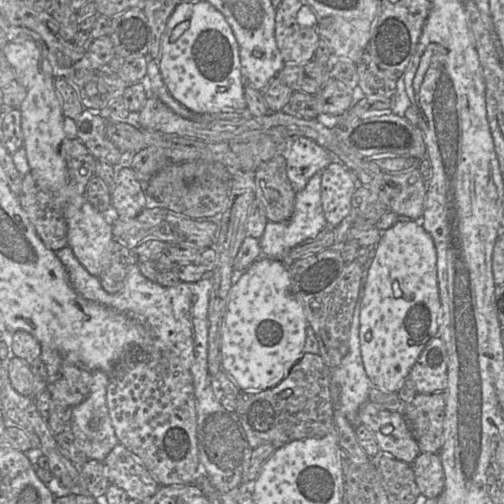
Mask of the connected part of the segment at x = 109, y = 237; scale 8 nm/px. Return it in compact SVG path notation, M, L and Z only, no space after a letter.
M78 195L66 204L65 219L68 227L68 247L82 266L98 277L107 268L111 258L114 241L111 220L96 210L84 195Z

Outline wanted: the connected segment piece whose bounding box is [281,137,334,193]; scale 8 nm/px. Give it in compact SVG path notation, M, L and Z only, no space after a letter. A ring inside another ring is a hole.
M297 137L281 153L286 159L286 173L295 193L305 188L310 178L322 172L333 156L315 141Z

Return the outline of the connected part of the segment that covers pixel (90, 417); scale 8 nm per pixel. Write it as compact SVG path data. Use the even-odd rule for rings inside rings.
M100 369L93 370L90 393L72 413L72 432L76 447L88 459L101 462L119 443L106 402L109 378Z

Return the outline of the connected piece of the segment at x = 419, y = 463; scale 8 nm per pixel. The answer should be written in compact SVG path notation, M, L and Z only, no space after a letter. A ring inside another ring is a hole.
M420 452L411 467L420 493L427 499L439 497L444 490L444 472L438 453Z

